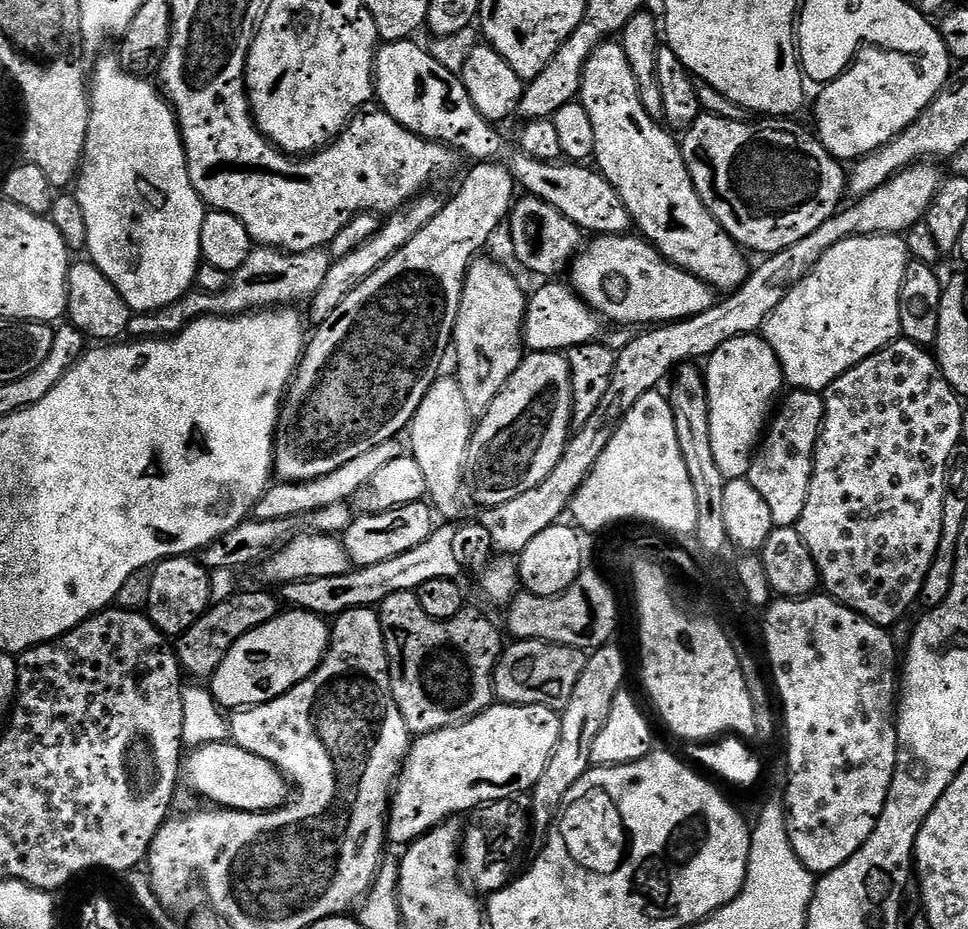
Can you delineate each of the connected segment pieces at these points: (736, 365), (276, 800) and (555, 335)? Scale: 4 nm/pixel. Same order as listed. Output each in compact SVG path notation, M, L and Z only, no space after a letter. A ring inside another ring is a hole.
M756 334L730 338L730 342L726 342L726 346L718 346L718 350L714 350L714 354L707 357L707 364L710 447L714 450L714 462L718 462L718 470L722 470L722 474L727 480L743 480L748 475L752 457L766 431L770 413L781 395L780 388L785 387L784 371L780 369L780 363L774 350L770 350L768 343Z
M231 742L222 744L201 744L183 757L182 780L200 796L209 800L209 805L220 810L234 812L273 812L287 804L290 799L290 785L284 775L266 758L242 750L242 746Z
M544 282L536 293L528 296L528 309L524 312L524 331L522 340L534 352L564 352L576 344L590 344L597 339L600 332L601 317L597 316L567 283Z

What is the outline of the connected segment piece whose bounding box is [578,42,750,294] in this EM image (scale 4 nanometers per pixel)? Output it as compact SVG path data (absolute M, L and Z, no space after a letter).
M605 42L594 50L594 54L590 54L584 67L578 100L584 105L591 125L594 126L595 167L610 182L610 186L614 186L618 198L622 198L626 210L632 215L633 225L637 229L640 227L639 235L651 242L669 264L676 264L683 272L689 272L706 281L713 290L731 294L741 288L750 271L750 263L748 264L747 260L749 257L736 240L722 230L714 214L706 210L686 170L684 153L677 137L667 127L652 120L650 114L646 114L642 98L638 94L634 70L630 70L623 43Z

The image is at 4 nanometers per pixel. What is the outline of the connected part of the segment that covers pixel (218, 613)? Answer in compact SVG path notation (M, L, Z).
M264 590L252 592L237 592L230 599L224 599L221 603L211 605L207 612L190 626L175 641L176 657L180 660L181 669L188 672L197 681L204 682L216 672L216 668L225 658L225 654L232 648L238 638L252 632L260 625L272 621L280 614L282 608L279 597Z

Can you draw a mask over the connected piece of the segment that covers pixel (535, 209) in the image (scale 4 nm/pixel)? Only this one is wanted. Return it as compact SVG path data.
M521 195L512 205L512 211L508 213L506 232L512 239L512 252L516 260L528 272L533 272L540 278L556 278L560 271L571 265L575 255L582 247L582 229L566 214L554 210L546 202L542 202L536 196Z

